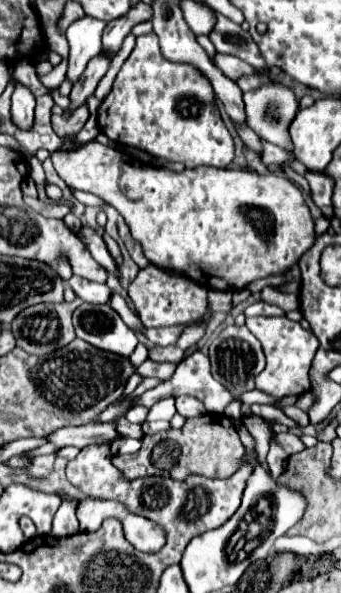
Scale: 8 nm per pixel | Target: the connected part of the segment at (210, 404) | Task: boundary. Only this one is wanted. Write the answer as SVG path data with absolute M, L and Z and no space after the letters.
M195 351L191 357L181 361L169 381L139 395L137 403L151 407L159 399L177 395L193 395L205 403L207 411L213 413L223 413L225 407L235 399L219 381L211 377L209 359L201 351Z

